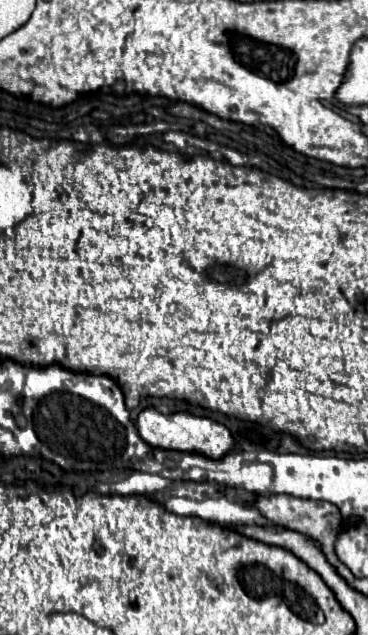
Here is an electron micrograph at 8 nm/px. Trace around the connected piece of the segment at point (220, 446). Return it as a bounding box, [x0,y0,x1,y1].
[136,408,234,458]

